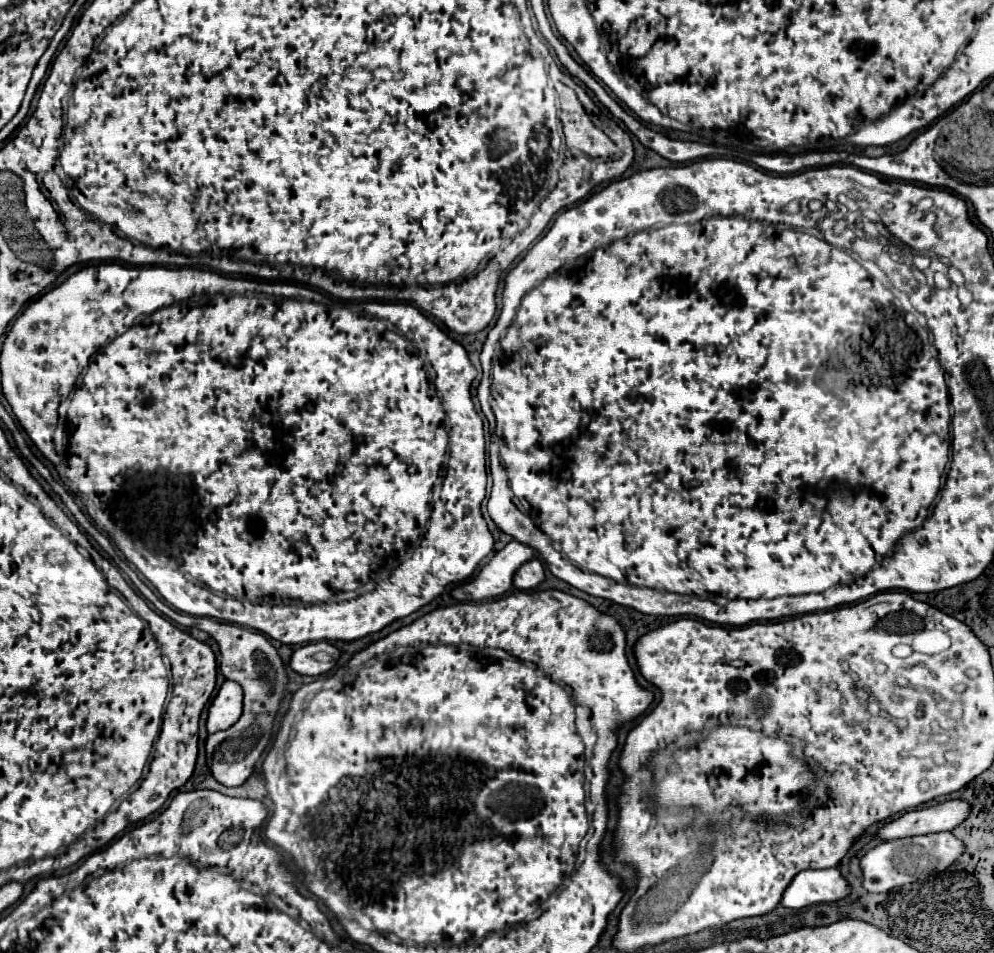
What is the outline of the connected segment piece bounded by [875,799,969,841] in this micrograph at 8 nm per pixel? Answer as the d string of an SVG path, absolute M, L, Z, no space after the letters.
M953 799L933 807L909 811L893 821L887 821L875 837L889 841L899 837L915 837L915 835L929 835L939 831L955 829L965 817L969 815L969 805L965 801Z

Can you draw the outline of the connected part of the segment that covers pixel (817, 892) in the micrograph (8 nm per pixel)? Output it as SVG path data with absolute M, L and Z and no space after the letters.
M838 868L805 870L785 889L781 903L791 909L801 909L807 905L835 902L849 894L849 885Z

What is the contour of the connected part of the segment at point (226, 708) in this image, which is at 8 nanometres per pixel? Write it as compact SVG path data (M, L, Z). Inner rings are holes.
M225 681L219 693L215 695L213 703L209 705L207 733L217 733L233 727L233 723L237 723L241 717L241 699L241 685L235 681Z

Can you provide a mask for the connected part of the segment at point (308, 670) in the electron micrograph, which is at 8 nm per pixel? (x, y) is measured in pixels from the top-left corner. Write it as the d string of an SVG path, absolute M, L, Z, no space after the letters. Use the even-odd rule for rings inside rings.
M317 641L317 643L307 643L299 649L293 651L291 655L291 669L301 673L301 675L323 675L327 673L339 657L339 649L329 645L327 641Z

